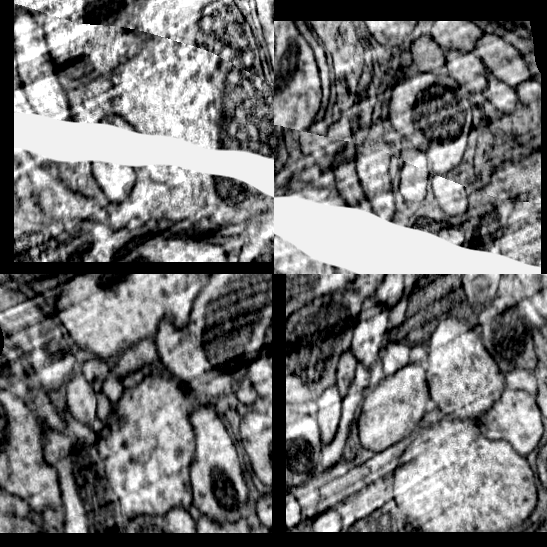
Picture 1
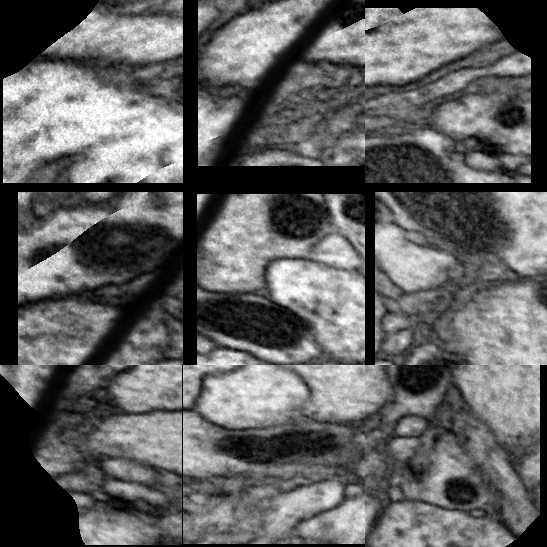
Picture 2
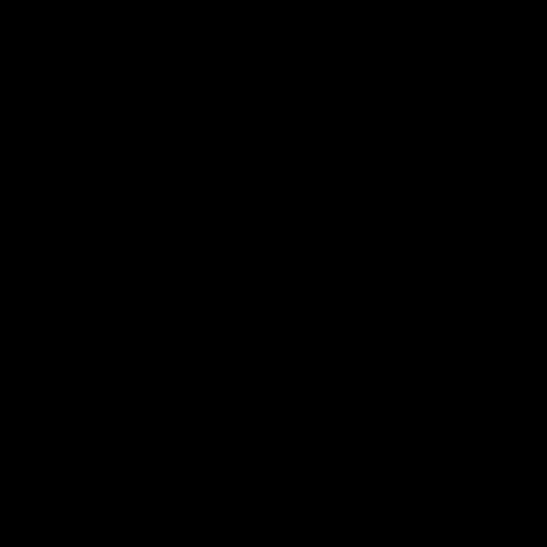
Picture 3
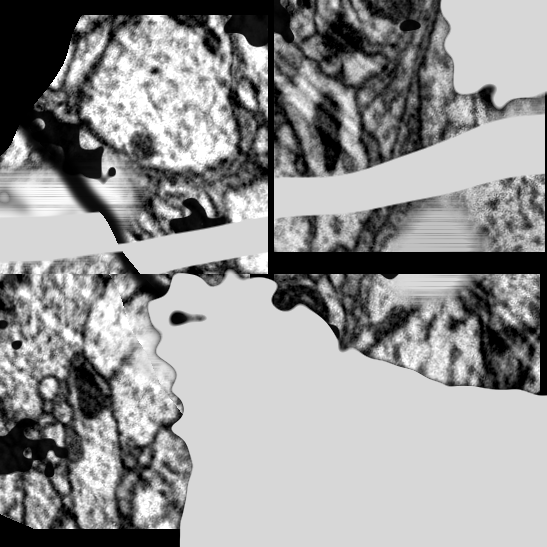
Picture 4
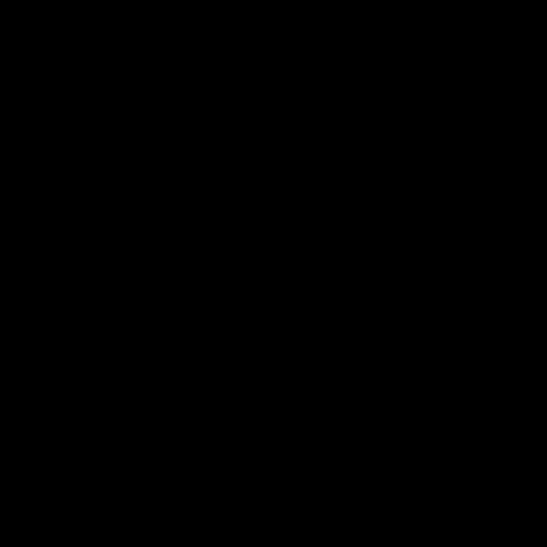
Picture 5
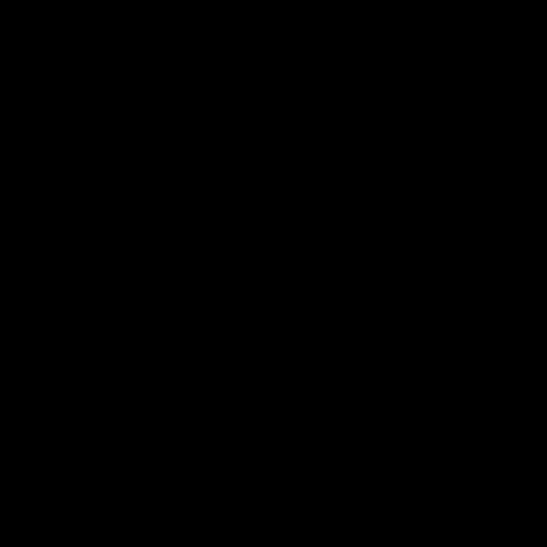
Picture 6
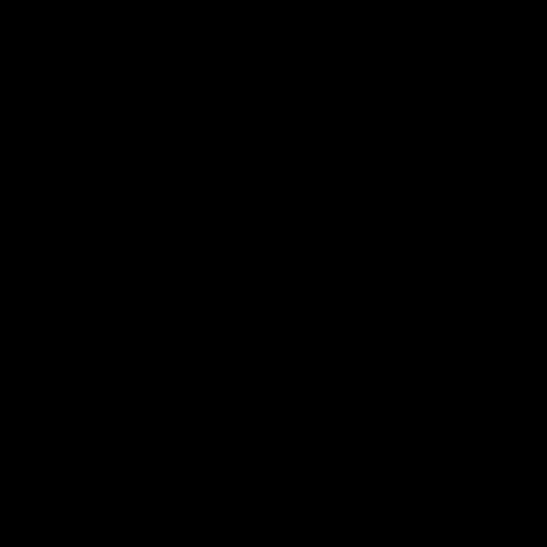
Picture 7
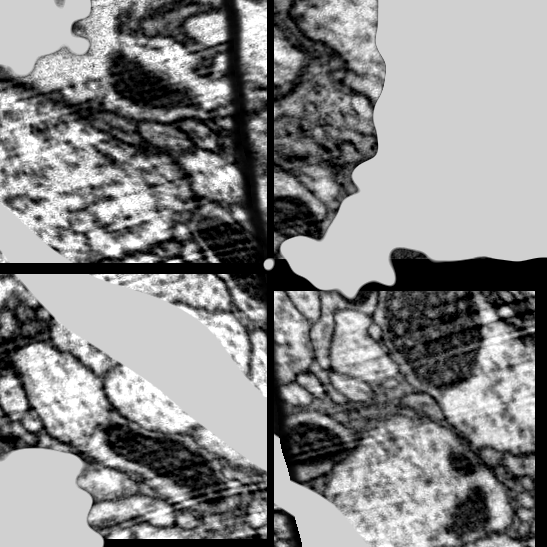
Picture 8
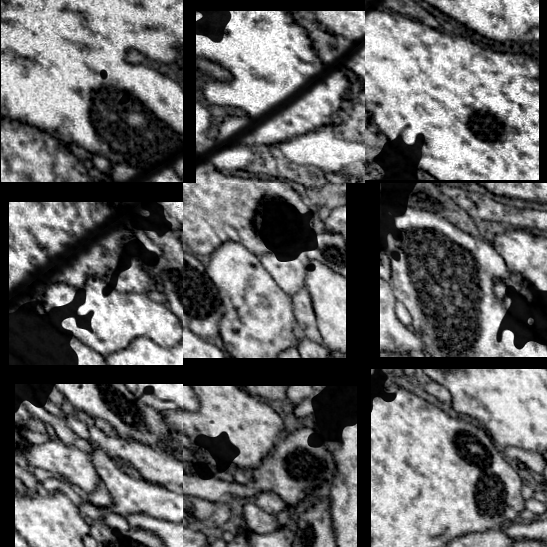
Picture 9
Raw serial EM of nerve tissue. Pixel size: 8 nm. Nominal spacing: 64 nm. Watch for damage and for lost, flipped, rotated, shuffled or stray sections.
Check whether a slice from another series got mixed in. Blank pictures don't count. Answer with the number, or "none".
1

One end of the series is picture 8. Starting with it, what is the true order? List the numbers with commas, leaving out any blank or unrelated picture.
8, 2, 9, 4

